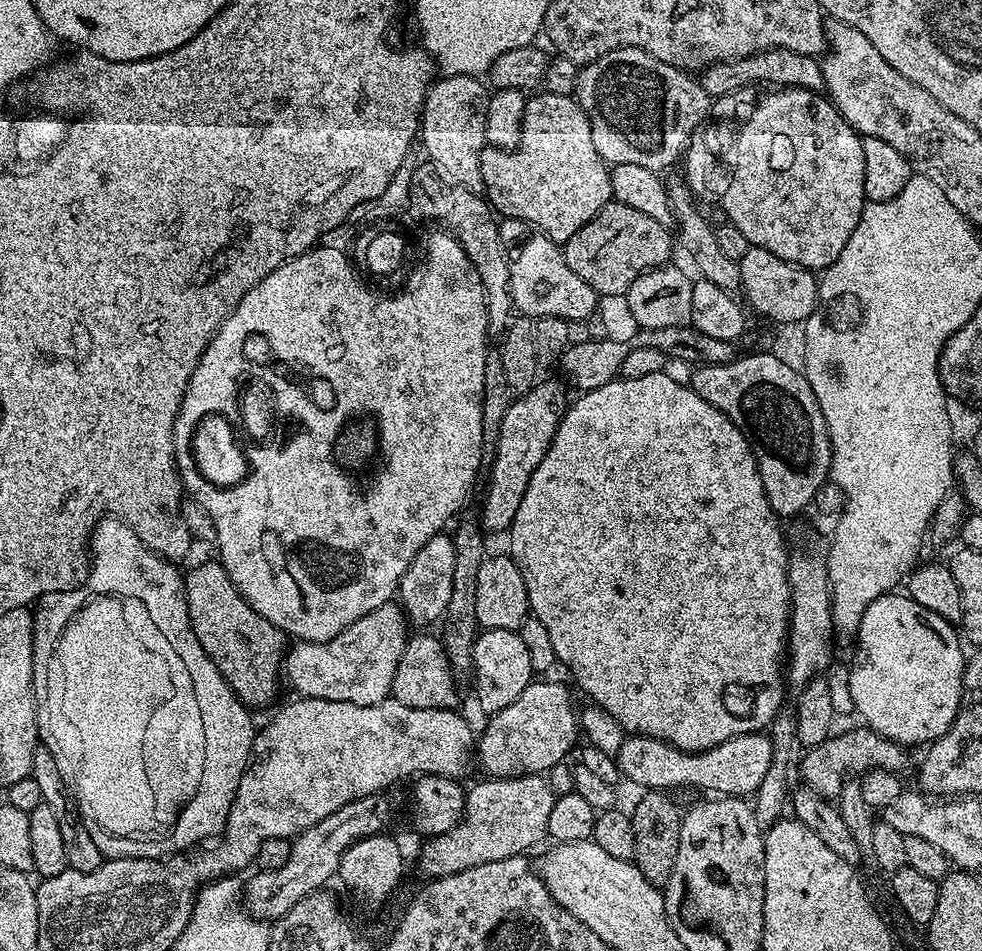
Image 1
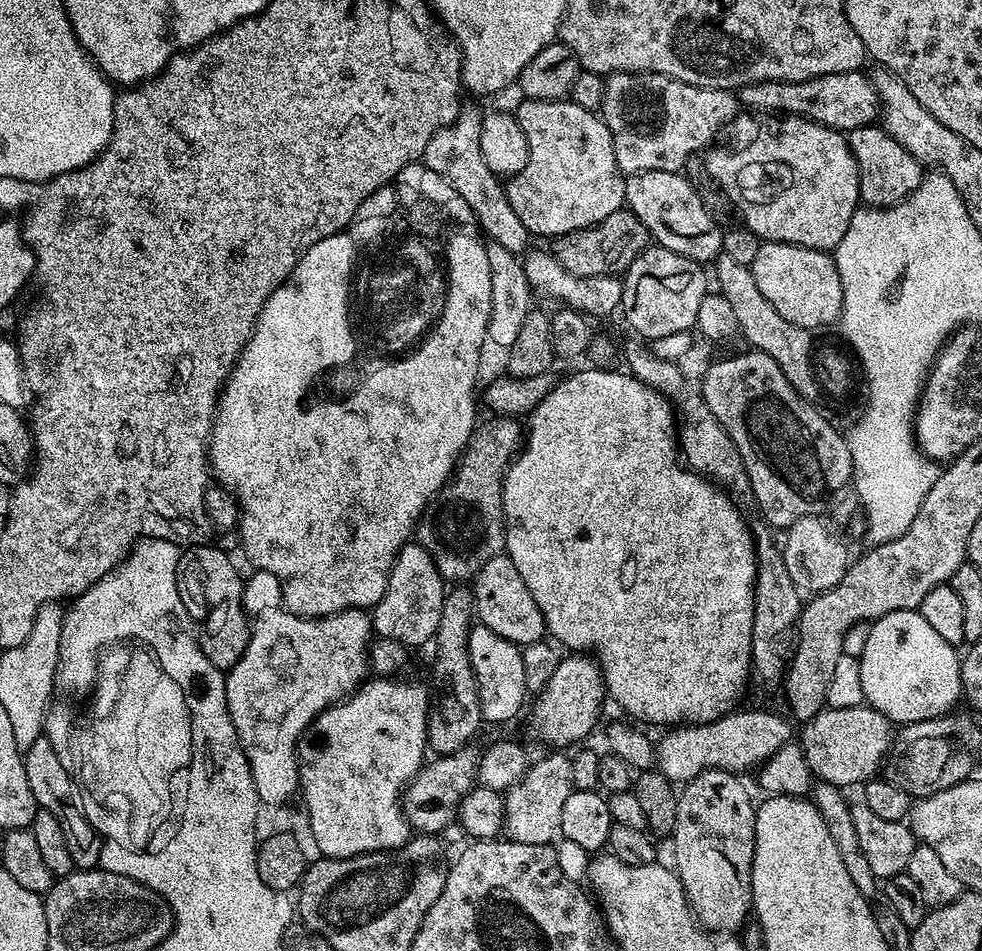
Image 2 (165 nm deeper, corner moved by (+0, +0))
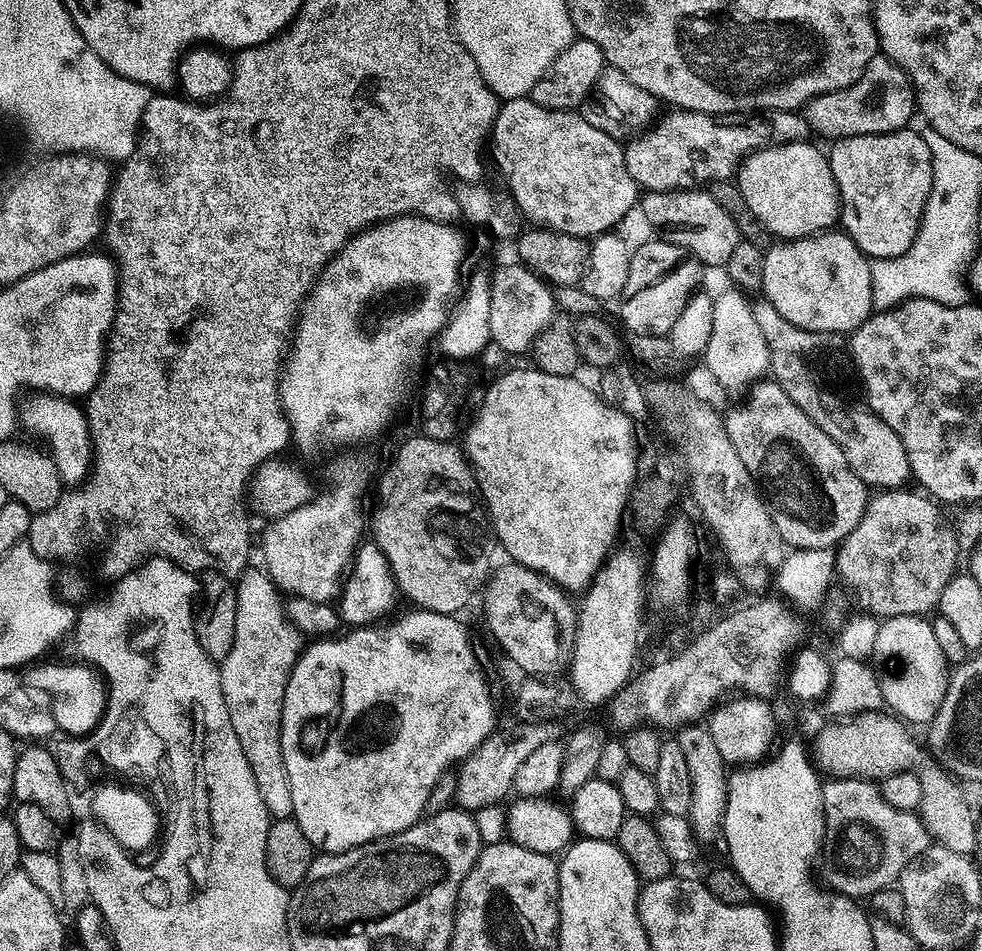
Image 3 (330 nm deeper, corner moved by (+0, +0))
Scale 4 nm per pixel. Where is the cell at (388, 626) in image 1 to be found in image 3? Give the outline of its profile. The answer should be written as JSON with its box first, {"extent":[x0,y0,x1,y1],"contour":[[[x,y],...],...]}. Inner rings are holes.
{"extent":[218,567,302,820],"contour":[[[263,567],[245,568],[235,581],[235,586],[234,646],[230,646],[230,654],[226,654],[226,658],[218,664],[222,678],[222,694],[226,698],[226,710],[230,712],[234,734],[238,734],[238,742],[242,742],[242,754],[246,754],[246,762],[250,762],[254,782],[258,782],[258,794],[262,794],[262,802],[266,802],[269,817],[272,820],[287,820],[292,816],[294,801],[290,795],[290,778],[286,778],[286,766],[280,745],[280,723],[288,679],[292,677],[292,668],[302,651],[302,633],[292,624],[280,589]]]}

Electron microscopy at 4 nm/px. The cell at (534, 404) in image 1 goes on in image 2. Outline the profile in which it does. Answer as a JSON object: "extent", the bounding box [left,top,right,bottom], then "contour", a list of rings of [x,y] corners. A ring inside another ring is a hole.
{"extent":[414,416,522,582],"contour":[[[510,416],[488,419],[473,428],[448,483],[428,501],[414,529],[415,539],[427,550],[445,582],[471,581],[490,558],[505,551],[504,473],[521,447],[522,424]]]}

